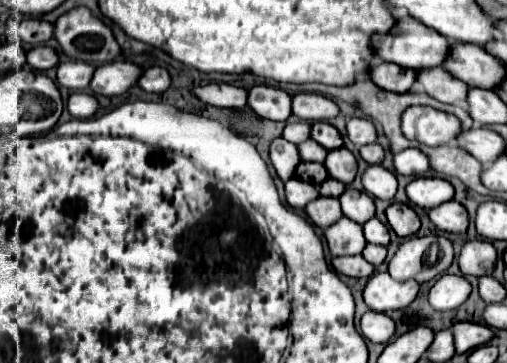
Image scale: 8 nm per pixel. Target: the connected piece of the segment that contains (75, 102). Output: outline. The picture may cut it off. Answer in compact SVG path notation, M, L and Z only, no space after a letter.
M74 92L68 100L68 112L74 118L92 118L98 110L98 100L90 92Z

